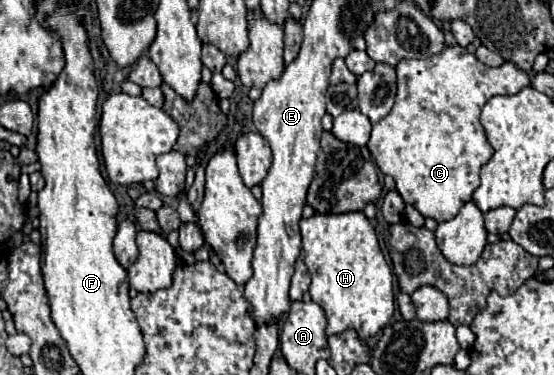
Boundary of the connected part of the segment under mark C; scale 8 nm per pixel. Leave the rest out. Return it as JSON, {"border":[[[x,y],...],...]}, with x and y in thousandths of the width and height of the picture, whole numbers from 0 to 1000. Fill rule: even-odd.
{"border":[[[821,117],[803,123],[796,144],[760,160],[724,160],[717,171],[717,261],[709,293],[673,336],[662,395],[677,421],[677,437],[691,464],[702,464],[724,528],[749,549],[767,581],[789,592],[821,581],[839,539],[850,539],[857,501],[865,496],[865,453],[890,416],[890,395],[865,325],[872,277],[897,251],[930,251],[944,229],[955,229],[958,208],[951,192],[933,187],[926,165],[904,176],[875,176],[843,128]]]}

